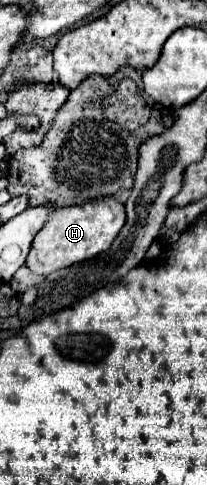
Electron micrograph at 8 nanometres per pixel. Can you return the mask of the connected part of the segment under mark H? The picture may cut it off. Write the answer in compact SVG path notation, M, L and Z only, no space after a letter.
M113 195L109 197L99 197L95 201L85 201L81 205L71 205L71 207L61 207L57 209L49 221L41 227L37 237L33 239L27 267L33 273L39 275L49 275L57 269L93 259L95 255L103 253L109 249L121 227L125 225L126 212L123 203L117 201Z

